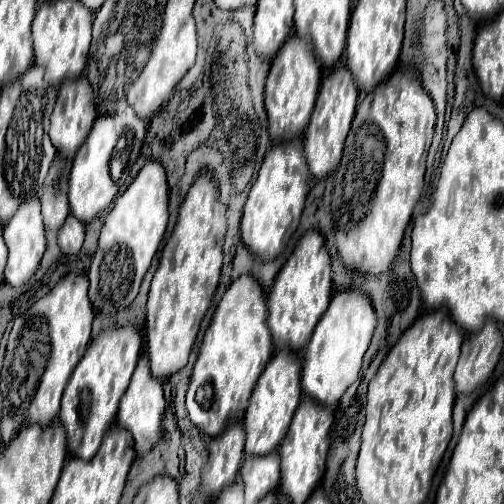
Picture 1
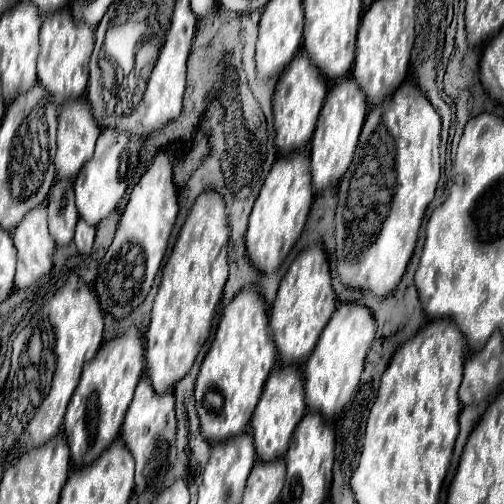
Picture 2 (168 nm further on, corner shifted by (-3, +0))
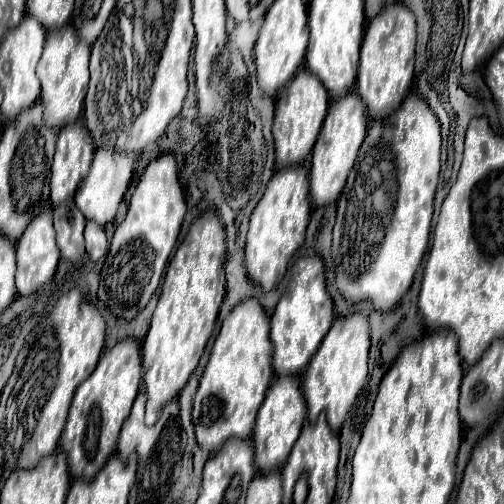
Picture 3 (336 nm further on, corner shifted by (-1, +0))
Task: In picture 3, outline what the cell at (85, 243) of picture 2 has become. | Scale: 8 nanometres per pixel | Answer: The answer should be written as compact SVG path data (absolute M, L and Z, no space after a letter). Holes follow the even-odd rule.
M87 222L87 226L85 226L85 246L87 246L87 254L93 262L103 258L109 250L105 230L101 226L97 226L95 222Z

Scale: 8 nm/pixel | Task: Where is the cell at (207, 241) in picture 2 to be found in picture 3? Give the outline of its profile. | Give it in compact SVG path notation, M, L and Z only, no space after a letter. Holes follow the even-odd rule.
M209 210L209 212L201 214L197 220L193 220L189 234L185 236L185 240L177 248L173 260L169 262L167 276L165 276L163 290L161 290L161 298L159 298L159 304L157 304L153 320L151 320L149 334L143 342L143 372L145 372L143 382L147 388L145 422L149 422L149 426L153 422L157 422L163 406L169 404L181 392L181 388L187 384L191 372L199 364L199 358L205 350L207 340L213 334L215 320L217 320L217 314L219 314L219 308L221 308L221 302L225 296L225 270L223 270L225 268L225 252L227 252L227 246L225 246L223 224L217 218L217 214Z

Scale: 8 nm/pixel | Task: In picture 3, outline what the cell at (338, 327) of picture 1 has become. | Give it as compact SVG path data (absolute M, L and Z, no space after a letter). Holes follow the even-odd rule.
M355 312L351 316L341 316L333 322L331 330L323 338L317 354L309 362L305 372L303 392L307 400L307 418L315 422L319 414L325 410L327 422L333 432L339 432L349 408L353 406L359 390L367 380L367 358L369 358L369 318L363 312Z

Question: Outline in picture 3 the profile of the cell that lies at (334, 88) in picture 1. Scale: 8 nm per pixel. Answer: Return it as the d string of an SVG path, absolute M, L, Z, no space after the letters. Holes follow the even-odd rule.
M351 92L339 100L333 100L327 112L327 118L323 122L319 140L313 148L313 160L311 160L311 200L315 206L329 206L335 204L339 194L345 188L347 176L357 160L359 148L363 144L363 138L367 134L367 114L365 106L359 98L359 94Z

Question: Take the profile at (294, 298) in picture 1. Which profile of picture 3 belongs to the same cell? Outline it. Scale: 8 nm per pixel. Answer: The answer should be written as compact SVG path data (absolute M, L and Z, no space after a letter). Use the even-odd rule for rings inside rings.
M305 256L297 260L291 270L291 280L271 316L271 342L273 342L273 368L277 376L299 374L307 368L333 324L333 300L325 288L325 268L319 256Z

